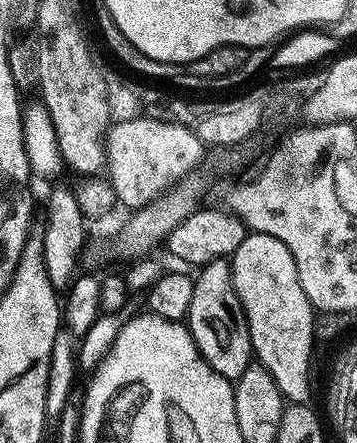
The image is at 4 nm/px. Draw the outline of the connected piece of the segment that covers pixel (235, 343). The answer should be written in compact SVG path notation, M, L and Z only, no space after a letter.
M214 259L209 264L202 265L198 269L199 276L194 277L193 299L189 302L187 311L186 326L191 334L191 340L195 343L195 348L199 351L203 361L211 367L216 376L222 376L224 380L236 381L245 374L247 365L252 363L253 353L251 351L251 339L248 338L246 325L241 319L241 309L239 299L235 297L235 292L231 289L231 275L229 264L226 259Z

